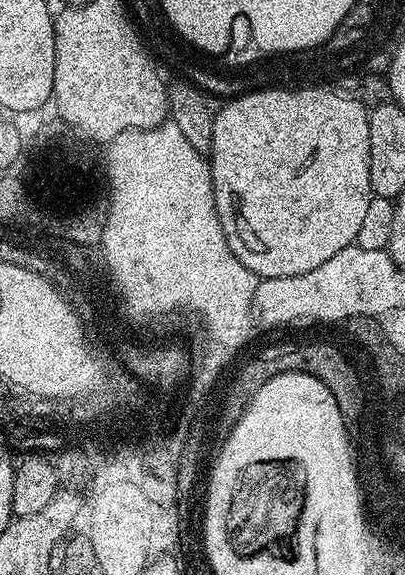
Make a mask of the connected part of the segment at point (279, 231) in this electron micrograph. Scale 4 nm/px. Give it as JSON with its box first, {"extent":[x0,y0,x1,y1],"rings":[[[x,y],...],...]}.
{"extent":[210,90,372,279],"rings":[[[256,90],[249,91],[247,94],[239,94],[235,97],[229,98],[228,103],[224,108],[215,112],[215,119],[213,121],[213,141],[210,150],[210,166],[212,169],[212,192],[214,193],[214,205],[218,213],[218,221],[222,225],[222,233],[226,237],[226,245],[230,245],[230,253],[234,253],[234,257],[238,257],[238,261],[242,261],[242,265],[250,273],[254,273],[257,279],[266,279],[274,277],[298,277],[302,273],[310,273],[310,269],[318,269],[318,265],[330,261],[330,257],[334,257],[334,253],[342,253],[342,249],[353,246],[358,237],[358,228],[362,226],[362,220],[366,214],[366,208],[370,205],[372,200],[372,186],[370,185],[370,125],[368,124],[369,108],[364,104],[352,99],[348,95],[341,95],[339,90],[332,95],[325,94],[323,91],[303,91],[299,94],[285,94],[284,92],[277,92],[275,90]]]}

